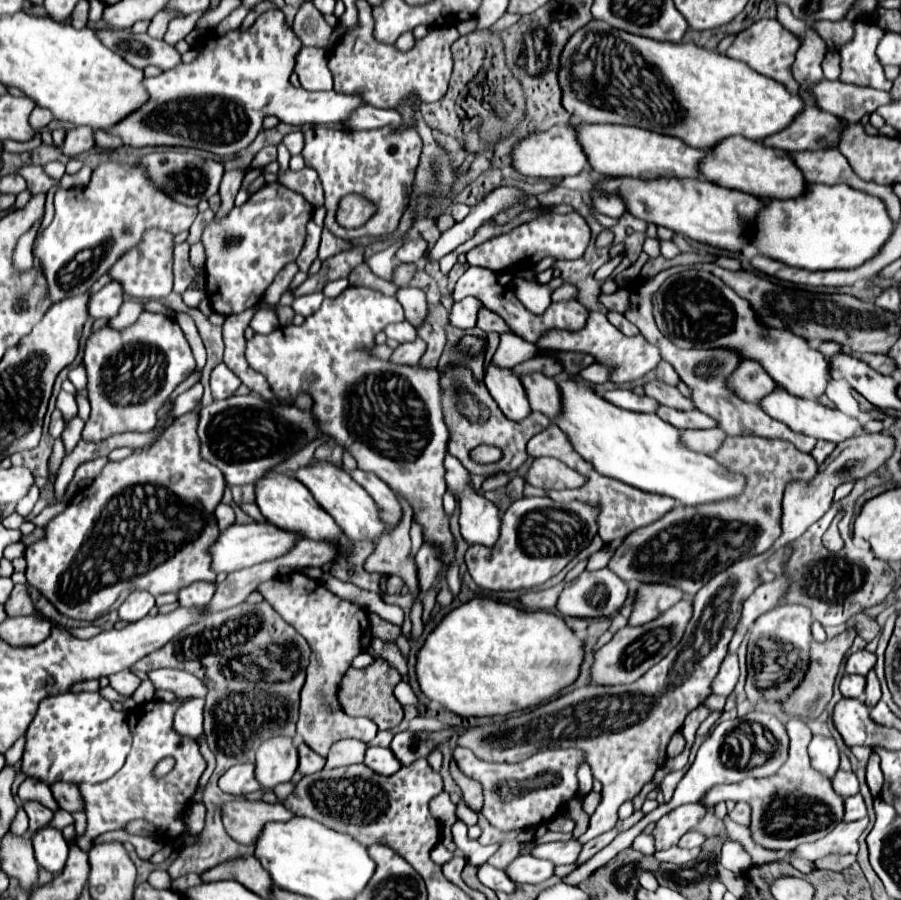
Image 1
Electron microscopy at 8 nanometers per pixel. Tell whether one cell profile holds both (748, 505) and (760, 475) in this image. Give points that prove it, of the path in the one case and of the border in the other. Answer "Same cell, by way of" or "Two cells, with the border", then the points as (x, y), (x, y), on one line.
Same cell, by way of (758, 491)

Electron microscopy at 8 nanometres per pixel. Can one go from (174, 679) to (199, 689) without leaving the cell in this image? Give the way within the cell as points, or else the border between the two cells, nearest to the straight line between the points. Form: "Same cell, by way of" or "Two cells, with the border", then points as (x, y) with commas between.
Same cell, by way of (187, 680)

